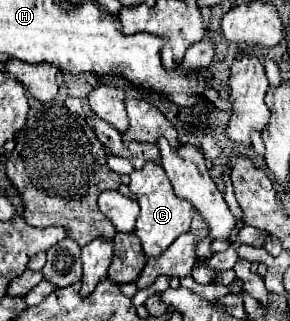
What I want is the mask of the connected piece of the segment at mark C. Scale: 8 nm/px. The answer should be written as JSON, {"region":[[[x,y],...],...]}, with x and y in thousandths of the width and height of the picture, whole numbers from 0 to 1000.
{"region":[[[503,508],[476,533],[462,526],[448,539],[448,595],[476,614],[476,632],[483,632],[483,670],[469,688],[469,732],[490,751],[490,776],[510,801],[552,794],[559,782],[579,776],[579,763],[614,732],[655,720],[662,645],[655,645],[655,632],[641,632],[634,620],[614,620],[600,607],[593,570],[545,508]]]}

